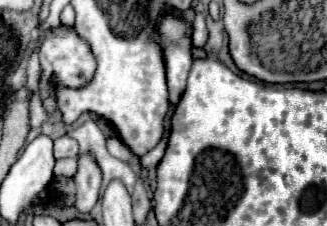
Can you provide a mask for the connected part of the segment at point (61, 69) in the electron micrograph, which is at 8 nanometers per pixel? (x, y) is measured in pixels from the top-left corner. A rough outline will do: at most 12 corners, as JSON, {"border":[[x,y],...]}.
{"border":[[65,26],[45,36],[39,94],[47,110],[57,102],[51,78],[79,88],[89,82],[93,52]]}

